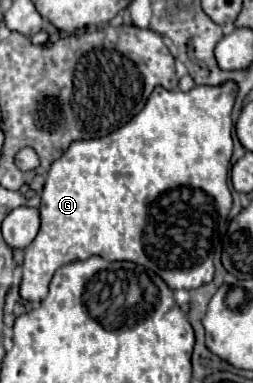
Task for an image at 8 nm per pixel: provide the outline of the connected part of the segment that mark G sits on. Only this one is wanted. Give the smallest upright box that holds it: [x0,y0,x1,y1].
[20,83,236,303]

